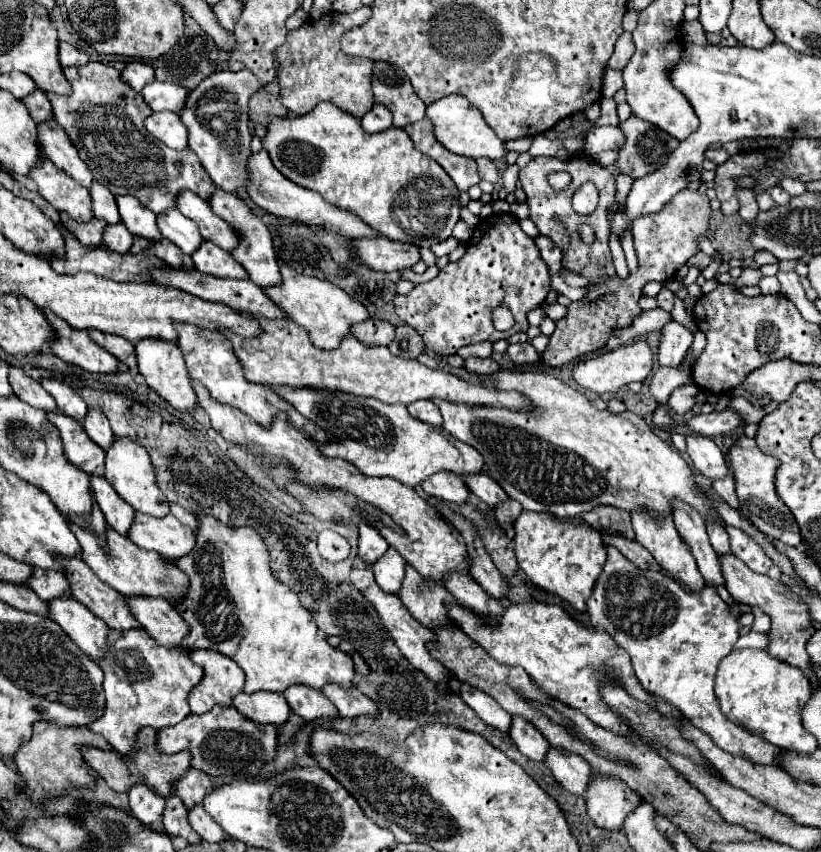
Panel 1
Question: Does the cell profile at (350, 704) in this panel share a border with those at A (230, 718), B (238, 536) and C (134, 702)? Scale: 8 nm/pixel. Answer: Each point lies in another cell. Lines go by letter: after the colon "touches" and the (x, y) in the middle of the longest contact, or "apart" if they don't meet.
A: apart
B: touches (337, 684)
C: apart

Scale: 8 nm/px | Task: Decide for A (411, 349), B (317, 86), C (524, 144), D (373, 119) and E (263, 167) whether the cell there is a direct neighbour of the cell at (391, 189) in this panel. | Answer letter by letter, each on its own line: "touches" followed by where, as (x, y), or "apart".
A: apart
B: touches (333, 104)
C: apart
D: touches (372, 132)
E: touches (318, 193)

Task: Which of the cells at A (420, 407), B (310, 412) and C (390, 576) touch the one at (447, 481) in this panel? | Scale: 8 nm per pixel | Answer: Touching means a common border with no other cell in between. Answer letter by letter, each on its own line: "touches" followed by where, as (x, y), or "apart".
A: apart
B: touches (439, 471)
C: apart

